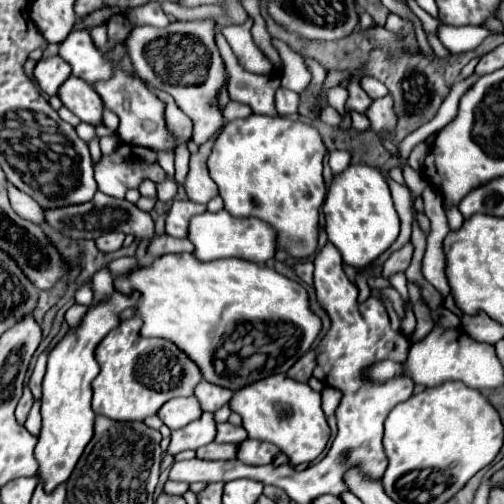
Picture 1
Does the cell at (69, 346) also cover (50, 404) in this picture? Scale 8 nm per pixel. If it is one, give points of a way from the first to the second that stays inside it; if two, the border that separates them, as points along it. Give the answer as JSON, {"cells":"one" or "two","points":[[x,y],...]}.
{"cells":"one","points":[[54,367]]}

